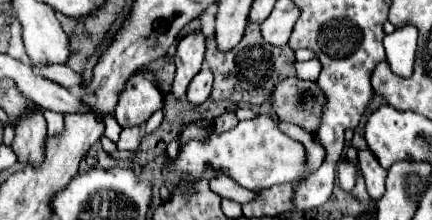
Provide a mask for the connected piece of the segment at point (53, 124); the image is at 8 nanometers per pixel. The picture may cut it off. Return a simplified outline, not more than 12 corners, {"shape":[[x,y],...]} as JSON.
{"shape":[[48,109],[43,111],[47,134],[57,136],[64,127],[63,115]]}

